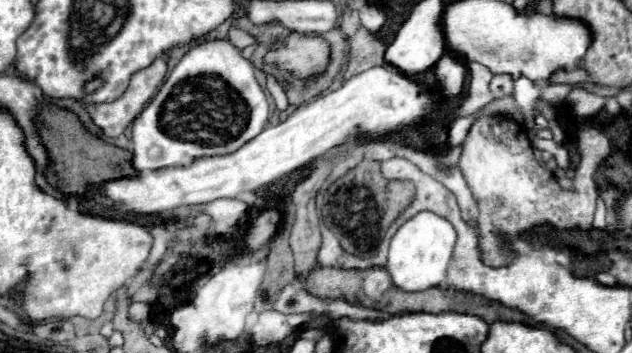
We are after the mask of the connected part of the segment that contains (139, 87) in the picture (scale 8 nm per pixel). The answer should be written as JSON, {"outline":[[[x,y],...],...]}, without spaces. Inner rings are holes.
{"outline":[[[158,55],[152,65],[148,65],[146,69],[136,71],[136,73],[130,77],[128,89],[126,89],[126,91],[122,93],[122,97],[118,97],[116,101],[112,101],[112,103],[82,103],[82,105],[84,105],[84,109],[90,113],[94,125],[100,127],[106,137],[118,137],[118,135],[124,133],[124,129],[130,125],[130,121],[134,121],[134,117],[144,109],[144,105],[146,105],[146,103],[150,101],[150,97],[156,93],[156,89],[158,89],[158,85],[162,83],[166,71],[168,71],[168,59],[166,59],[164,55]]]}

